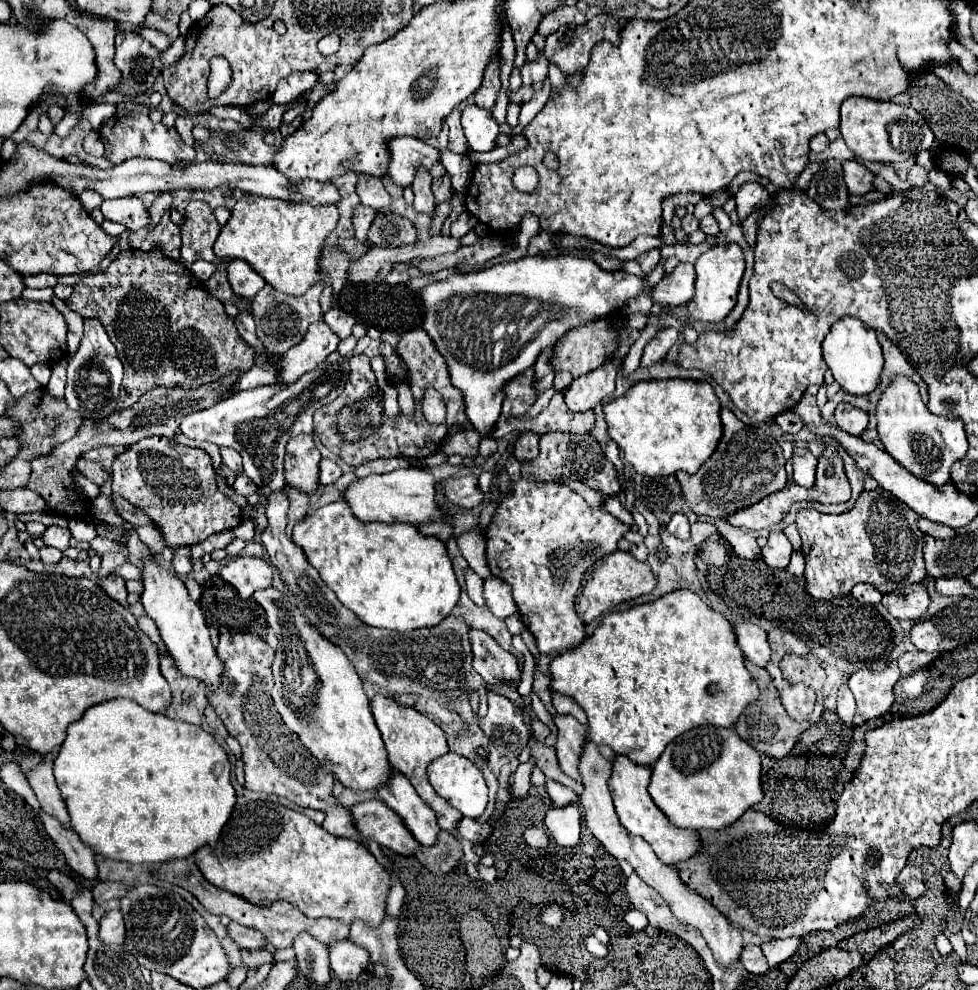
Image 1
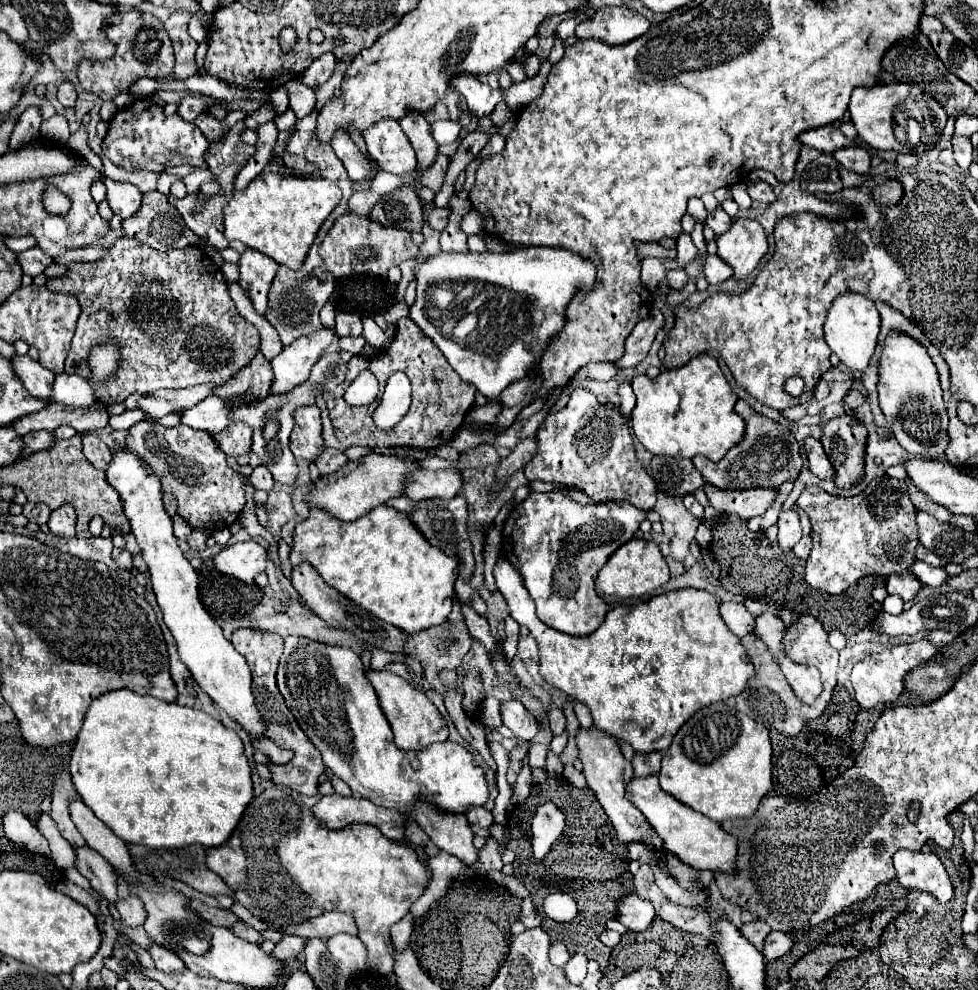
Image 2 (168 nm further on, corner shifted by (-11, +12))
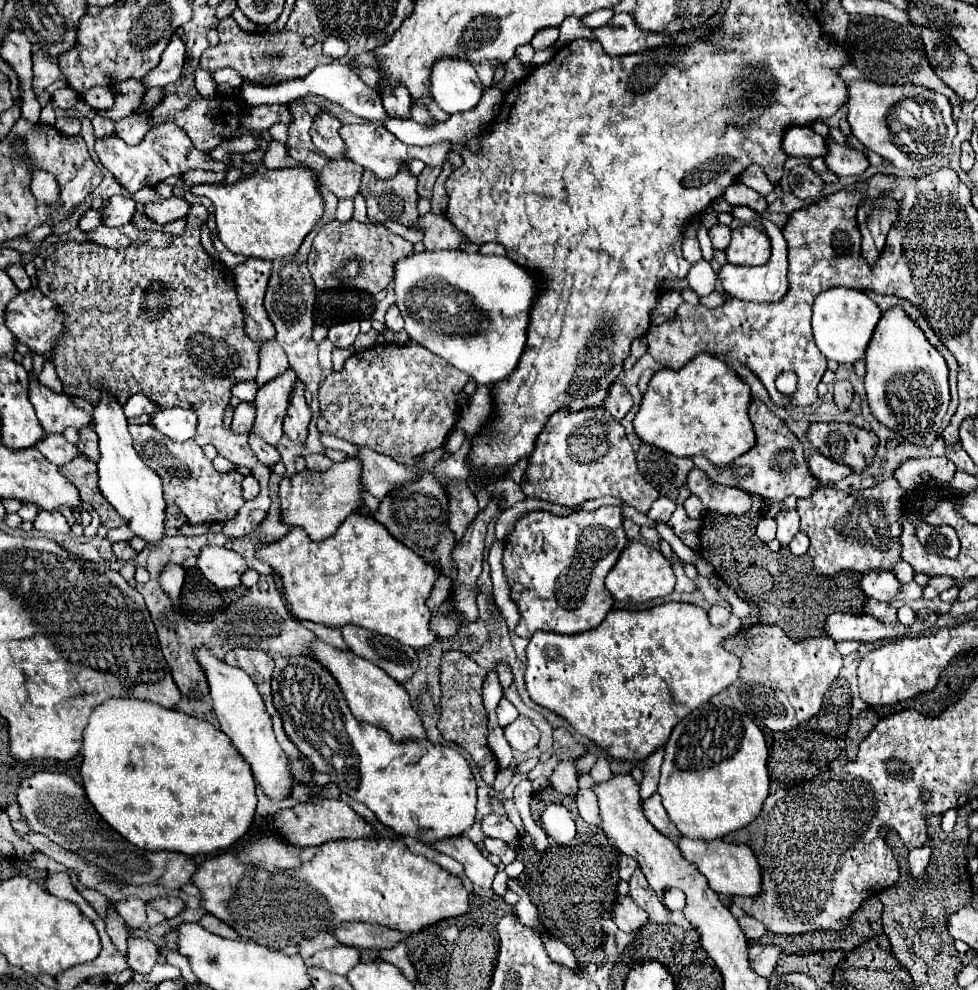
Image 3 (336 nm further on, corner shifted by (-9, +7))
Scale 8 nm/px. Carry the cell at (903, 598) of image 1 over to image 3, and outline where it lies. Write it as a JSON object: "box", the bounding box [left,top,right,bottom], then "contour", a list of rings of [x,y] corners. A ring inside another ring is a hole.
{"box":[861,571,901,603],"contour":[[[869,571],[869,575],[861,577],[861,589],[867,597],[889,603],[901,593],[901,583],[891,571]]]}

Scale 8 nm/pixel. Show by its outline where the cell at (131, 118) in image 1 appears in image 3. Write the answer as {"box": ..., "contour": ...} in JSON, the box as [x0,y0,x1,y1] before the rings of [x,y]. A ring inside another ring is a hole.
{"box":[95,123,223,193],"contour":[[[161,123],[155,125],[141,143],[137,145],[127,145],[123,139],[117,135],[109,135],[103,139],[97,139],[95,143],[95,153],[97,159],[103,163],[105,169],[113,173],[113,177],[129,191],[135,193],[143,187],[153,187],[157,183],[163,183],[171,175],[183,175],[189,169],[205,169],[205,171],[223,171],[223,163],[215,161],[211,155],[199,151],[193,147],[193,141],[185,135],[181,127],[175,123]]]}

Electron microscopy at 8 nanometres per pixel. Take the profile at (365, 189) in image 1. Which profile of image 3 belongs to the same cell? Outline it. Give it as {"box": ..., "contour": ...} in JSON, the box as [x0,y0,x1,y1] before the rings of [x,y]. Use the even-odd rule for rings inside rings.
{"box":[311,109,345,159],"contour":[[[321,109],[321,113],[313,121],[311,127],[313,145],[327,159],[345,159],[345,141],[341,141],[339,129],[341,121],[331,117],[325,109]]]}

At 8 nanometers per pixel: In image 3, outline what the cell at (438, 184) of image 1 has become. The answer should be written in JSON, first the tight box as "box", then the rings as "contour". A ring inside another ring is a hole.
{"box":[417,167,441,199],"contour":[[[425,167],[423,169],[423,173],[419,175],[419,183],[417,183],[419,197],[431,199],[431,191],[433,191],[433,185],[435,185],[439,173],[441,173],[441,167]]]}

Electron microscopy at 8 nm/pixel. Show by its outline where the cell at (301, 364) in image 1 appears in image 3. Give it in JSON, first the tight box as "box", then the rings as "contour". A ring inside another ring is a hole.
{"box":[253,369,297,445],"contour":[[[287,369],[283,375],[271,379],[257,391],[257,417],[253,429],[257,435],[261,435],[269,445],[275,445],[283,431],[283,419],[289,407],[289,397],[293,393],[293,387],[297,383],[297,373],[293,369]]]}

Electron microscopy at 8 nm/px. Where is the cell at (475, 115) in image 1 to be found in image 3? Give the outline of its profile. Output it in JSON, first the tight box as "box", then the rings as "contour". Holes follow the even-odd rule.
{"box":[431,59,483,111],"contour":[[[441,59],[435,63],[431,75],[431,95],[443,111],[471,111],[481,101],[483,91],[483,83],[471,63],[461,59]]]}

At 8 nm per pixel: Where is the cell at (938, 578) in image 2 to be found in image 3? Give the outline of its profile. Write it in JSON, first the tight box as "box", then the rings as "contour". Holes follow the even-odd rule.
{"box":[893,561,915,583],"contour":[[[905,561],[897,563],[897,569],[893,569],[893,573],[895,573],[895,577],[897,577],[901,583],[911,583],[911,581],[915,579],[913,567],[911,567],[909,563],[905,563]]]}

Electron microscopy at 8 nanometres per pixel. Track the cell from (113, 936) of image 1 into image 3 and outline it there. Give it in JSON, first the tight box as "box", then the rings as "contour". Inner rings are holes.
{"box":[117,897,145,927],"contour":[[[127,897],[117,901],[117,911],[119,915],[125,919],[125,923],[129,927],[141,927],[145,923],[145,901],[137,899],[137,897]]]}

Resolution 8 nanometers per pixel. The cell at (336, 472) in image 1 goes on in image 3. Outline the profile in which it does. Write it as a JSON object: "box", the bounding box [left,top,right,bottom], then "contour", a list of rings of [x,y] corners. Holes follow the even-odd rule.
{"box":[305,455,333,471],"contour":[[[307,455],[305,463],[307,463],[307,469],[313,469],[313,471],[327,471],[329,465],[333,465],[333,461],[327,455]]]}

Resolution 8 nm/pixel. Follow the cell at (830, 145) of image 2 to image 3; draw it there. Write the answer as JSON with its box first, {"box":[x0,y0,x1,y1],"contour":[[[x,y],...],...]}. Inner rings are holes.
{"box":[783,127,827,157],"contour":[[[791,127],[785,131],[783,149],[791,157],[825,157],[827,137],[815,133],[811,127]]]}

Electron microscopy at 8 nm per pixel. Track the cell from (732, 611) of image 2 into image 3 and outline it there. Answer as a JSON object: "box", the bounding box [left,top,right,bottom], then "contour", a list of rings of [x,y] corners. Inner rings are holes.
{"box":[709,605,731,627],"contour":[[[713,605],[711,611],[709,611],[709,619],[711,619],[711,623],[715,627],[725,625],[729,621],[729,617],[731,617],[731,611],[727,607],[723,607],[723,605]]]}

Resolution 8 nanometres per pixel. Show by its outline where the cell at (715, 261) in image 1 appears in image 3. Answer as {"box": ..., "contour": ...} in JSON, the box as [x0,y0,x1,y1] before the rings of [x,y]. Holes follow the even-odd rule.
{"box":[725,225,771,267],"contour":[[[743,225],[731,233],[731,243],[725,249],[727,261],[741,267],[765,265],[771,257],[769,237],[755,225]]]}

